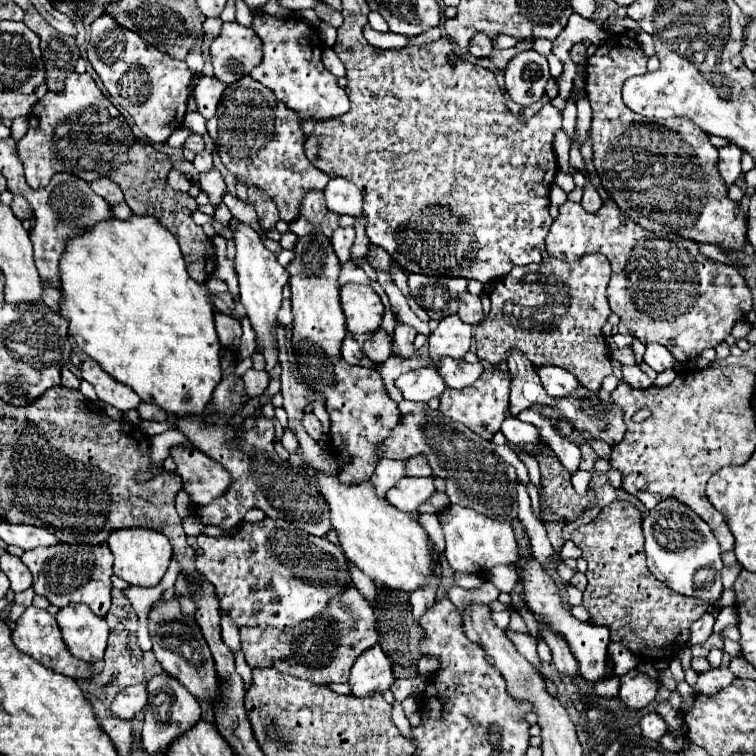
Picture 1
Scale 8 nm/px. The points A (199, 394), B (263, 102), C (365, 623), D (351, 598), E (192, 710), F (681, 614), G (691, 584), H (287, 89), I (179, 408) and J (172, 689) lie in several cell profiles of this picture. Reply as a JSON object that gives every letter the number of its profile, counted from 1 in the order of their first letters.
{"A":1,"B":2,"C":3,"D":3,"E":4,"F":5,"G":6,"H":7,"I":1,"J":4}

